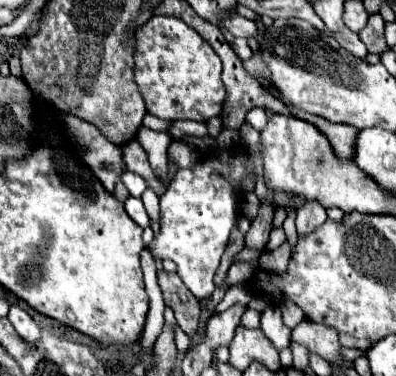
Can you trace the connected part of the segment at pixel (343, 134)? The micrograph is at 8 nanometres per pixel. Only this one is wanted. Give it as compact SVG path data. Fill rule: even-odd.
M283 103L283 105L289 109L289 113L291 113L293 117L303 119L303 121L315 125L315 127L329 139L329 143L331 143L331 147L333 147L333 151L335 151L337 157L341 157L341 159L351 159L351 157L353 157L353 141L355 141L355 137L357 137L357 129L353 129L353 127L349 127L349 125L325 121L323 117L305 113L305 111L301 111L299 107L293 107L293 105L289 105L289 103Z

